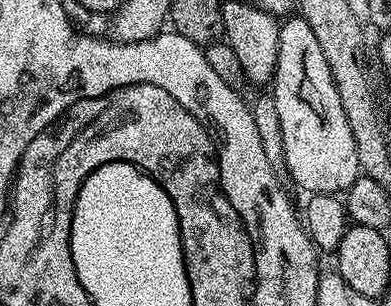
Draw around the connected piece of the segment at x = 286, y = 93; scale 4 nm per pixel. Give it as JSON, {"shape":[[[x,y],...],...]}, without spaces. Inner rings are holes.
{"shape":[[[301,16],[287,17],[279,25],[278,35],[280,52],[274,69],[272,93],[283,133],[282,162],[291,180],[306,190],[307,195],[341,195],[360,177],[360,171],[356,140],[352,140],[348,116],[344,116],[344,108],[340,108],[340,96],[328,60],[324,60],[324,50]]]}

